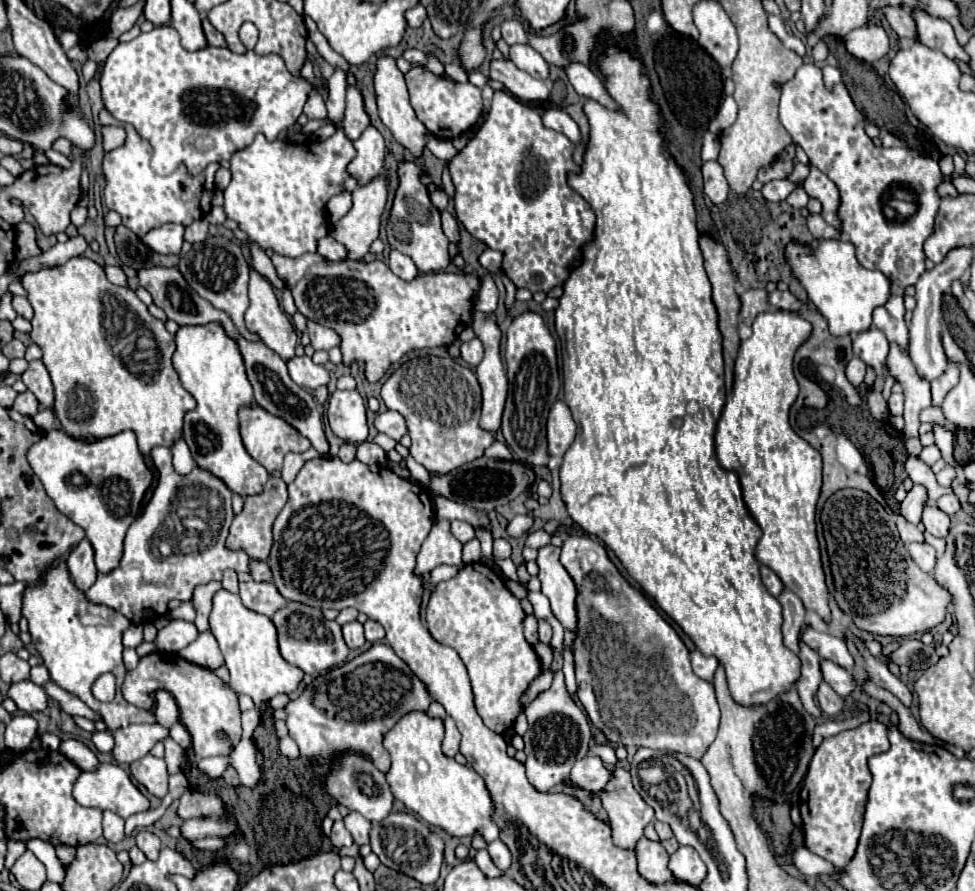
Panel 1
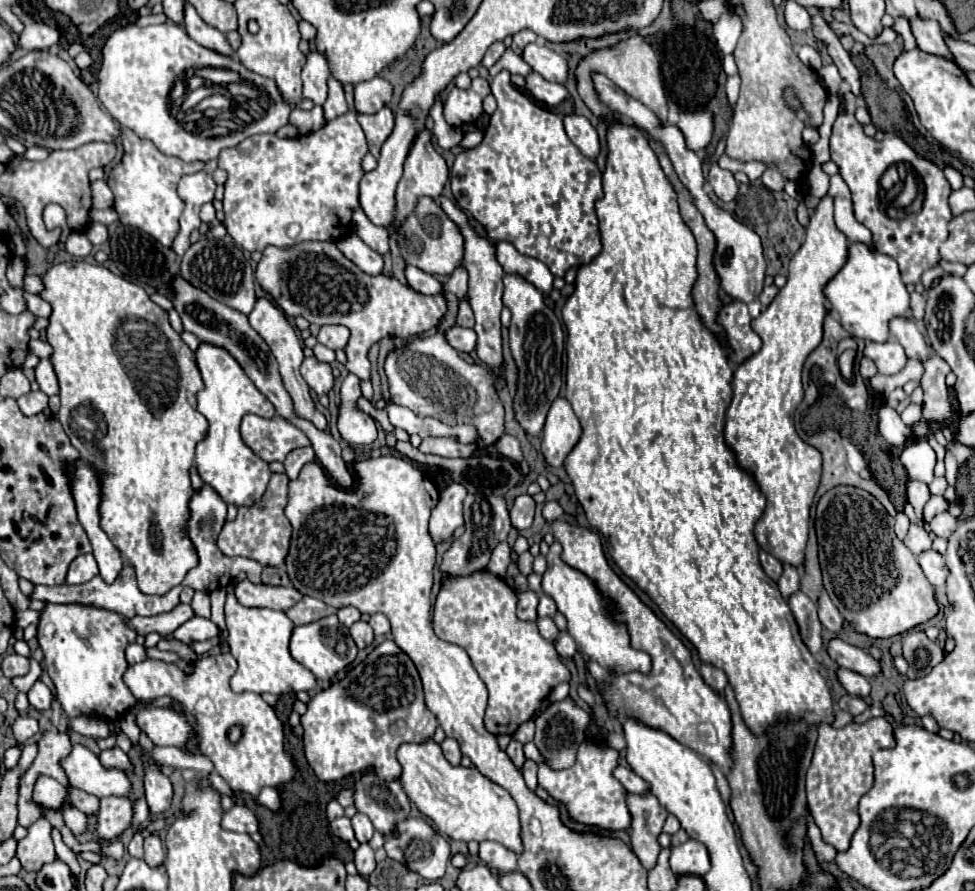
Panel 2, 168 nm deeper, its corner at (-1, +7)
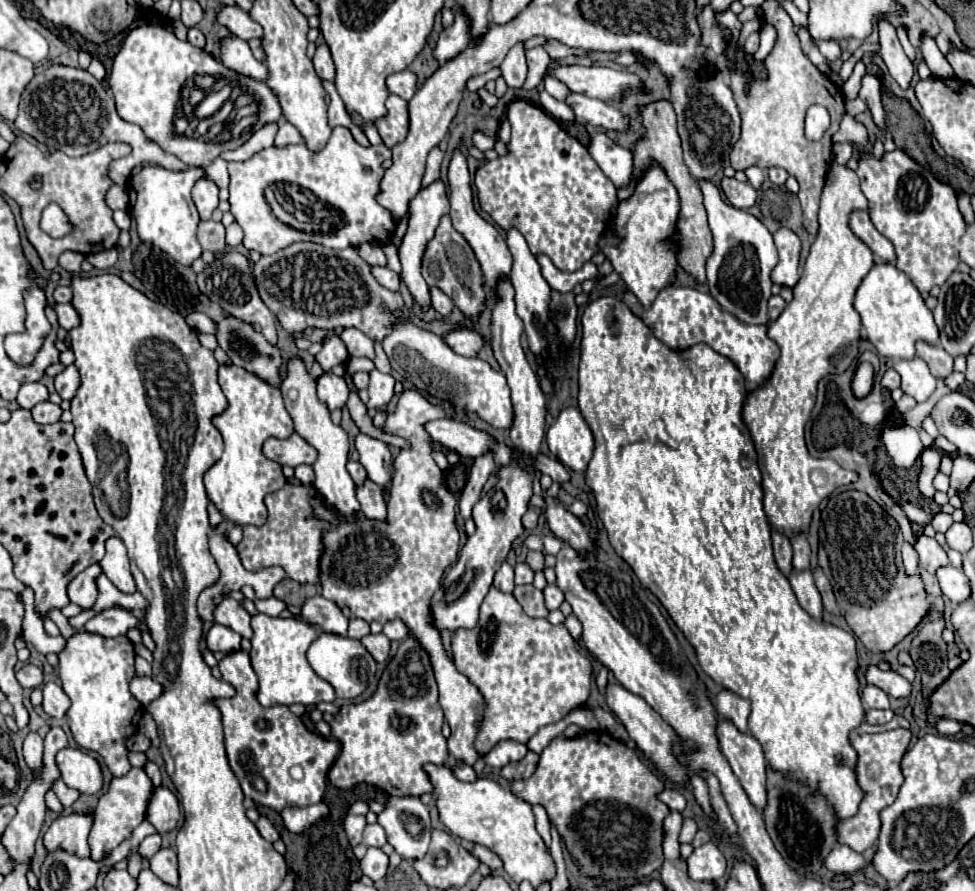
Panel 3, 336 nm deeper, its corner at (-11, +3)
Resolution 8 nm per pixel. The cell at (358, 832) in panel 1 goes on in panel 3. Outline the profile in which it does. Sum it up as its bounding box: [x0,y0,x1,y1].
[363,823,387,847]

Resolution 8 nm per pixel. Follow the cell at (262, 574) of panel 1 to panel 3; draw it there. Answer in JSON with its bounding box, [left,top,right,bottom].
[273,579,317,607]

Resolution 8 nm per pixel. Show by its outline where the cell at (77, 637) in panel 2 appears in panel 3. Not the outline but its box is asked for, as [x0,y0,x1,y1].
[59,631,143,777]

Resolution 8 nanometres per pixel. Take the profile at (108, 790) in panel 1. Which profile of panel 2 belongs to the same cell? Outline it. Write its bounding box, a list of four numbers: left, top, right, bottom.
[61,745,131,797]

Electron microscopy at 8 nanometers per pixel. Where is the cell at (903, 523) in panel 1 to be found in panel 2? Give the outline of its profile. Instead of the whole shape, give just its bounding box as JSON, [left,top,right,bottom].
[903,525,931,555]

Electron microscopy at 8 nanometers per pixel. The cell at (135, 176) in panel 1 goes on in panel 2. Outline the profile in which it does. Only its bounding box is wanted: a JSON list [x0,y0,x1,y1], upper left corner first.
[107,129,205,247]

